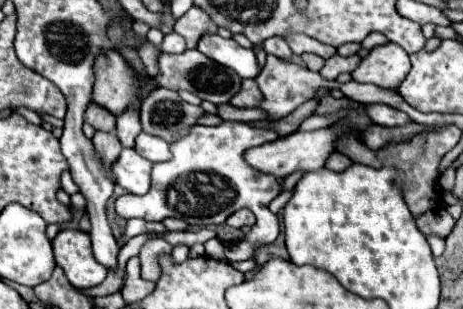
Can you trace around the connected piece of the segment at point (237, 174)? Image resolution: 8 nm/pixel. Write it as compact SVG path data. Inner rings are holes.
M223 121L217 127L205 127L205 125L195 125L191 127L189 135L185 135L183 139L171 143L171 161L165 163L155 163L153 165L153 181L151 181L151 189L147 195L123 195L117 199L115 207L117 207L117 215L123 219L131 219L131 217L141 217L145 221L163 221L167 217L179 217L183 221L187 221L191 227L207 227L207 225L221 225L229 215L233 215L237 209L251 209L257 217L257 223L252 226L250 232L246 234L242 242L237 243L237 253L231 253L231 246L225 248L225 256L231 261L244 261L252 259L255 249L259 249L261 245L269 245L277 239L279 235L279 219L277 215L273 215L267 207L269 203L279 195L279 185L277 179L273 175L265 175L257 169L253 169L245 159L243 153L251 147L275 141L279 135L275 129L259 129L253 127L249 123L237 123L237 121Z

